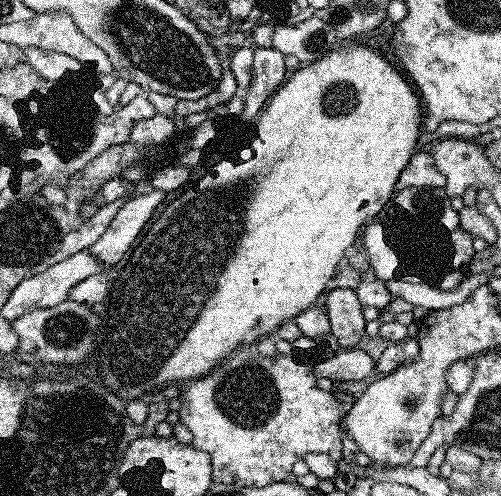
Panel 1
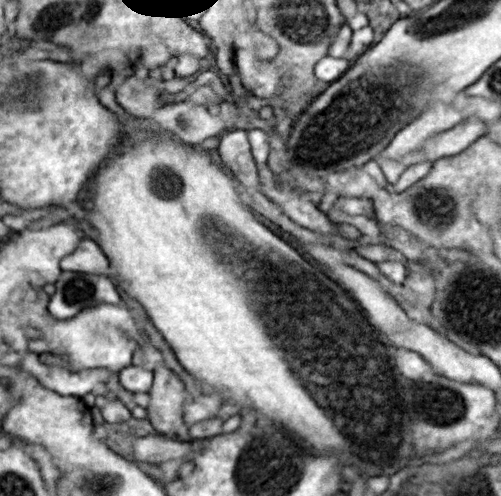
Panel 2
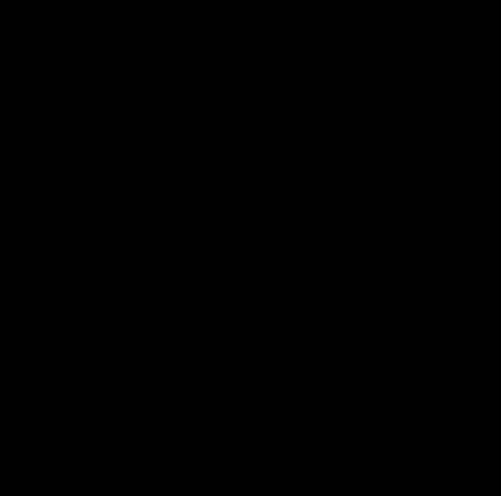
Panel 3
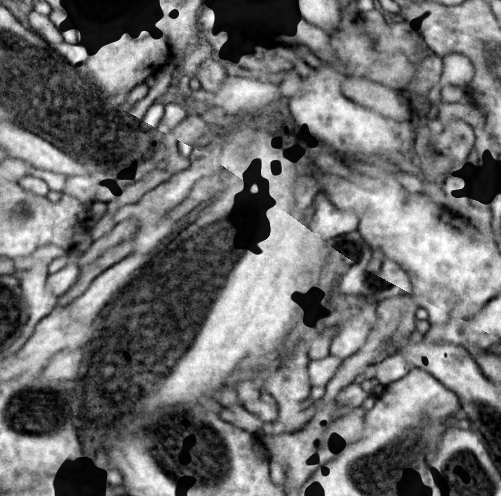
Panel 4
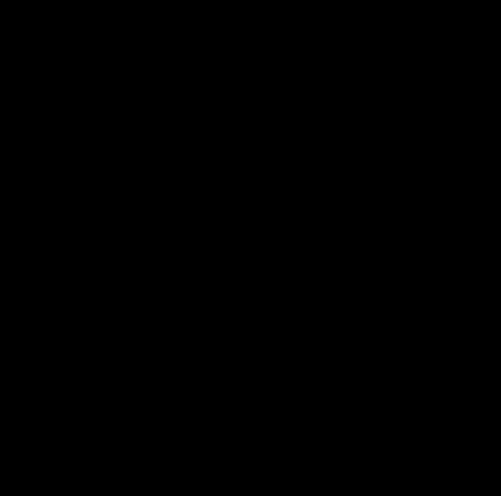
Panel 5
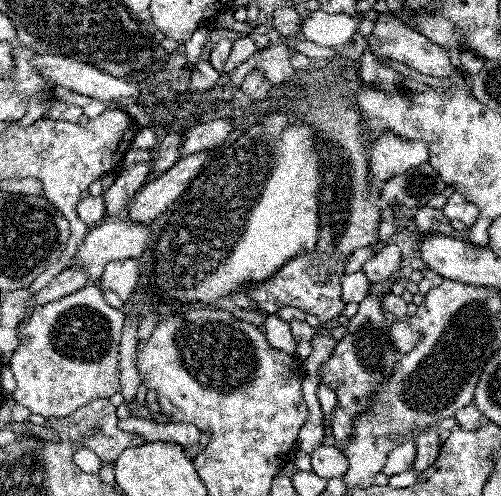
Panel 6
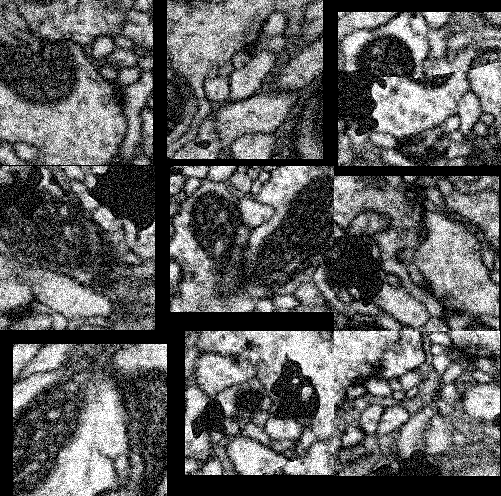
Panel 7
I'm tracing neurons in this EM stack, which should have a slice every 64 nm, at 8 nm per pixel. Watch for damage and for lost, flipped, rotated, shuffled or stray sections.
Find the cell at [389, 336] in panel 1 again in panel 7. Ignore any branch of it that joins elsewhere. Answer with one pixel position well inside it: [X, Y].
[241, 181]

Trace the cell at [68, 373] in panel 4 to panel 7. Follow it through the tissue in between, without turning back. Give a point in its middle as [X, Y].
[254, 151]

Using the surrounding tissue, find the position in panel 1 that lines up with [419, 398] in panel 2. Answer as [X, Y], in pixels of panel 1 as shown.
[91, 321]

